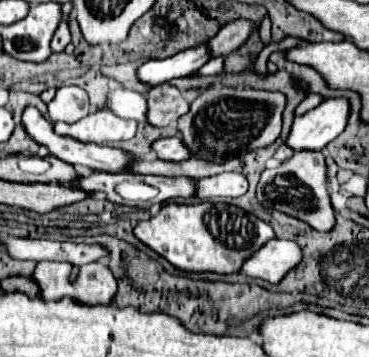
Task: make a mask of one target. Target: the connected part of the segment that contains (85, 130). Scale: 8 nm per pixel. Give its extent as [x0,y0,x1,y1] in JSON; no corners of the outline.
[54,109,138,145]

